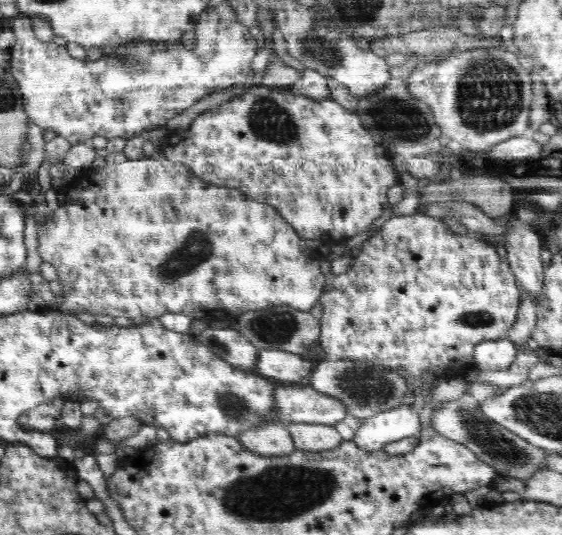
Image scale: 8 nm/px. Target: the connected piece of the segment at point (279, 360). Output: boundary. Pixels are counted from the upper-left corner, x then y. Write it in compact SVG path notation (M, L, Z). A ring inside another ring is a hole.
M269 349L259 351L254 372L279 382L299 382L299 380L308 380L312 370L313 362L301 355Z

